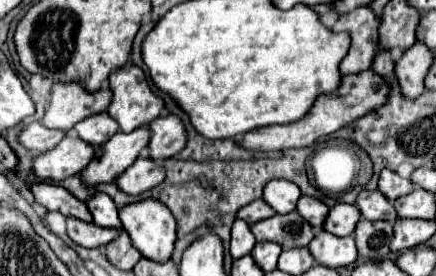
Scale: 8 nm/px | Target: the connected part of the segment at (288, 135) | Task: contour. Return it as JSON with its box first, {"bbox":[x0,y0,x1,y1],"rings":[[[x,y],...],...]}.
{"bbox":[239,70,389,150],"rings":[[[367,70],[363,74],[347,74],[347,78],[341,80],[341,86],[331,94],[321,94],[311,110],[299,120],[283,126],[263,126],[259,130],[247,132],[239,142],[249,150],[285,150],[285,148],[305,148],[315,144],[321,136],[333,134],[339,128],[355,122],[359,116],[367,114],[369,110],[375,110],[375,106],[383,106],[389,94],[389,84],[385,78],[375,74],[373,70]]]}

